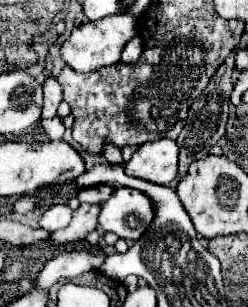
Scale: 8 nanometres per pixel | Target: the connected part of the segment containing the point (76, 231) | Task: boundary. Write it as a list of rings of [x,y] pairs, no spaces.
[[[82,203],[82,205],[74,211],[70,225],[64,227],[64,229],[60,229],[60,231],[54,231],[54,233],[52,233],[52,241],[58,243],[58,245],[64,245],[64,243],[70,243],[70,241],[76,241],[76,239],[84,239],[90,231],[96,229],[98,211],[100,211],[98,205]]]

